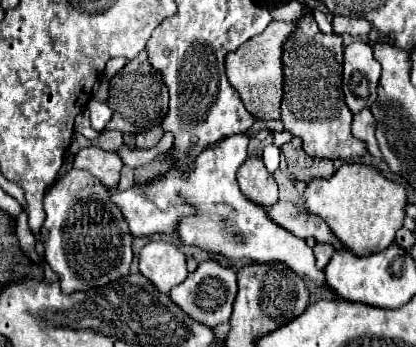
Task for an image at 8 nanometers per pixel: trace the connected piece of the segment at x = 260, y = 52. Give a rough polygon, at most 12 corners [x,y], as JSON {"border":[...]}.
{"border":[[271,20],[229,52],[227,78],[249,114],[277,120],[283,46],[295,24]]}

